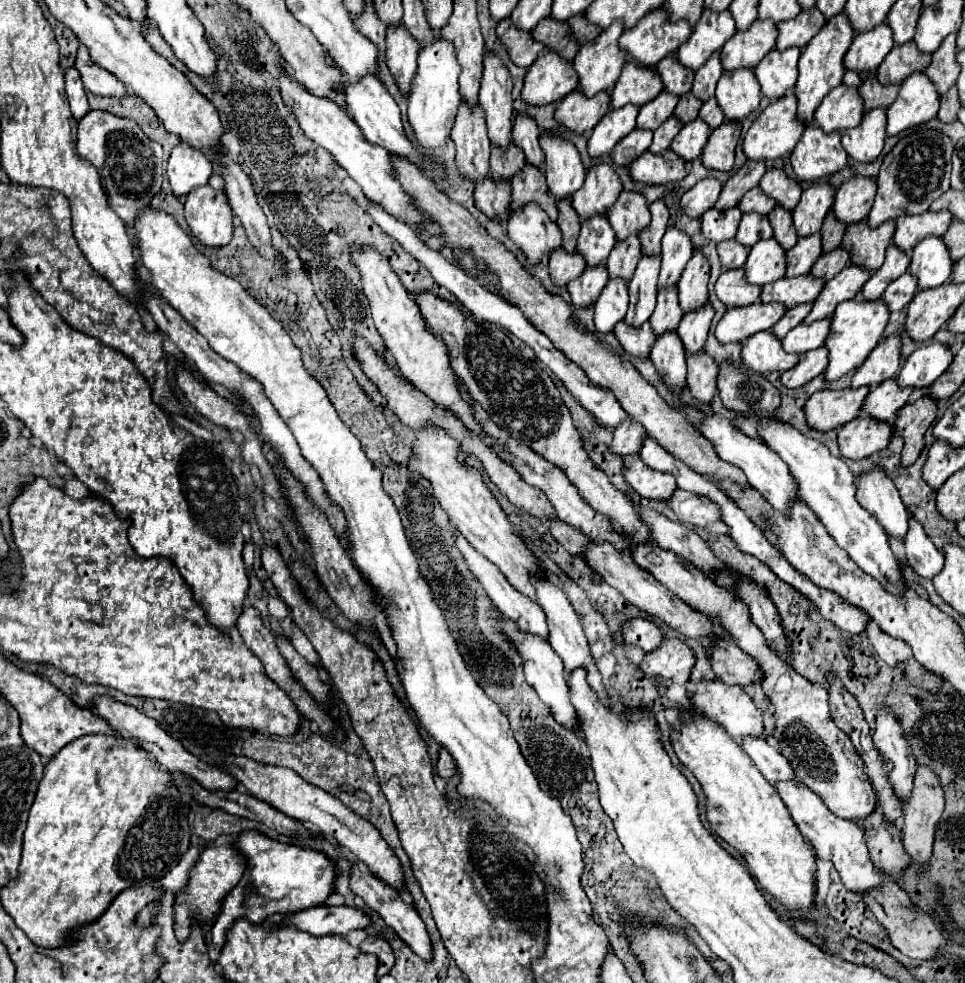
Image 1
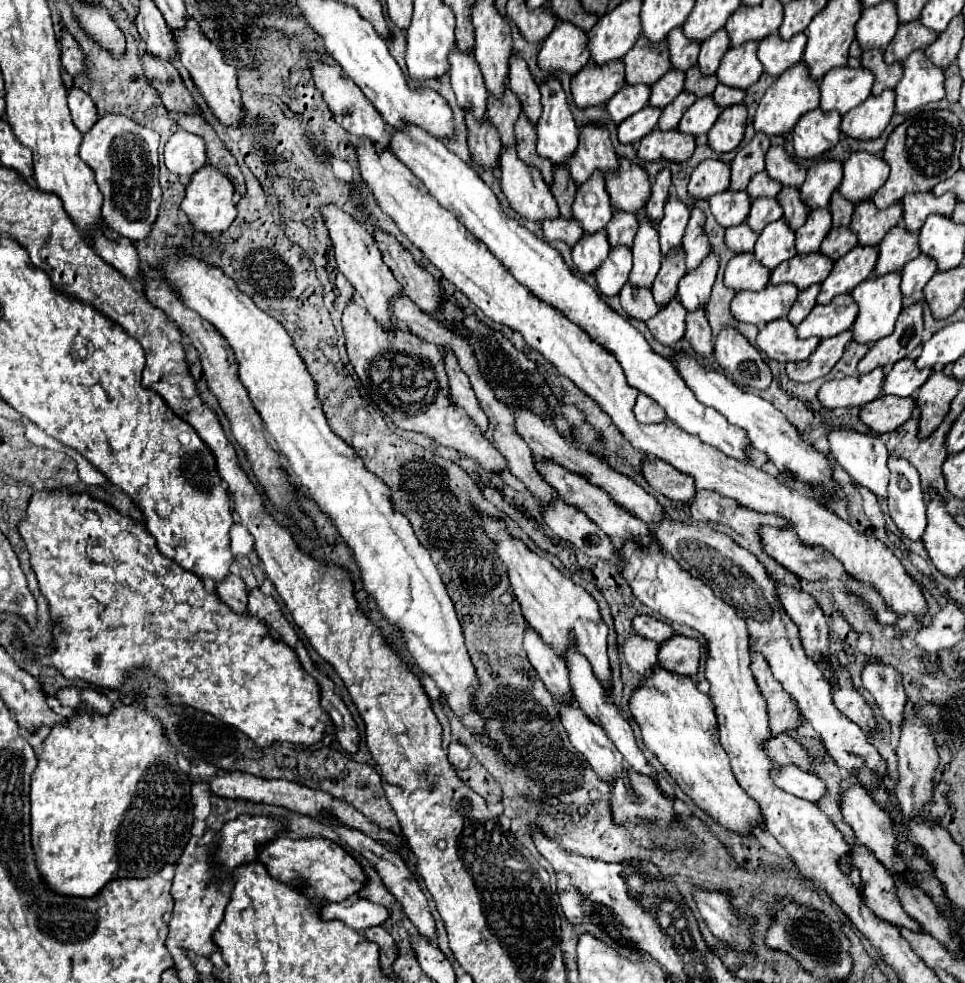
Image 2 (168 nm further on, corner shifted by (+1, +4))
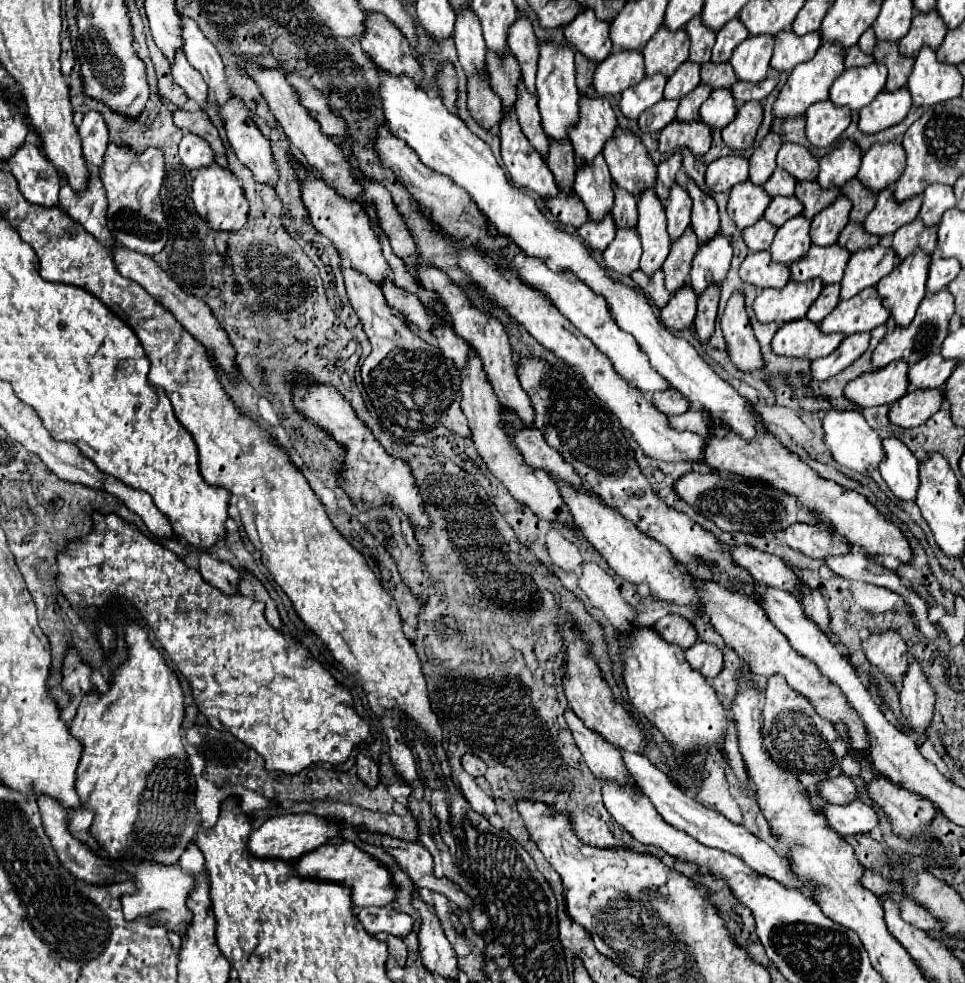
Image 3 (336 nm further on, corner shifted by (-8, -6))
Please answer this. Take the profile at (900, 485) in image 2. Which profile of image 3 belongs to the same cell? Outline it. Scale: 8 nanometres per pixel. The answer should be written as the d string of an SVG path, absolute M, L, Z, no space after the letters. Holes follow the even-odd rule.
M894 436L886 438L882 444L886 452L886 460L884 464L880 464L880 474L884 482L888 484L890 492L898 500L916 502L916 494L920 486L918 458L904 444L900 444L900 440L896 440Z

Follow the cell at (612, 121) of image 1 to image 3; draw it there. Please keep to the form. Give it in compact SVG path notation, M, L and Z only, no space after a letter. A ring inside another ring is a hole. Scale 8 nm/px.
M650 76L644 78L636 88L628 88L628 92L622 94L620 110L626 118L636 120L644 110L652 108L662 100L666 78L664 76Z

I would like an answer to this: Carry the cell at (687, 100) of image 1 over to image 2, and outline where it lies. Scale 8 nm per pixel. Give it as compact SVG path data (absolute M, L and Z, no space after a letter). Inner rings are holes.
M693 66L691 70L687 70L687 78L685 78L685 90L693 92L697 98L701 96L709 96L711 90L715 90L715 86L719 84L715 74L701 74L699 66Z

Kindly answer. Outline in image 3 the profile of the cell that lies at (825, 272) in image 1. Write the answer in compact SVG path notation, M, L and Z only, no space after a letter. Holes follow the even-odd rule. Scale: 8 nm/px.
M848 224L842 232L840 232L840 238L838 238L838 246L846 248L850 254L858 252L858 250L864 250L864 248L872 248L880 242L878 236L872 236L868 232L864 232L862 224Z

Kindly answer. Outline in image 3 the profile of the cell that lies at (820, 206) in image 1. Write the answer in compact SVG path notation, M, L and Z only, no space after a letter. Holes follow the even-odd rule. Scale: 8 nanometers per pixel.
M844 142L840 148L832 150L820 160L818 184L822 188L842 188L850 178L856 176L860 158L860 148L856 148L852 142Z

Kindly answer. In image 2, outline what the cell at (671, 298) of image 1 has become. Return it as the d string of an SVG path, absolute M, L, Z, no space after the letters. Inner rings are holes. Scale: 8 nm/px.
M683 248L675 250L675 254L667 254L661 260L661 270L653 282L653 298L659 306L665 306L677 294L677 282L685 276L685 254Z

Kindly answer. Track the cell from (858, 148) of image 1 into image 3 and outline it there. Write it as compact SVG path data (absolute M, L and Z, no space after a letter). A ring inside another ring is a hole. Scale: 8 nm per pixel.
M900 88L896 92L882 92L872 104L860 110L858 128L864 134L878 134L890 126L900 124L906 118L910 106L912 100L906 88Z

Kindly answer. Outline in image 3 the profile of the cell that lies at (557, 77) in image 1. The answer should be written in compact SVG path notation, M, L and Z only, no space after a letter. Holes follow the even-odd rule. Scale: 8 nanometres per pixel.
M582 10L568 26L564 26L564 38L572 44L586 60L602 62L612 50L612 42L608 36L608 24L596 20L596 16L588 10Z

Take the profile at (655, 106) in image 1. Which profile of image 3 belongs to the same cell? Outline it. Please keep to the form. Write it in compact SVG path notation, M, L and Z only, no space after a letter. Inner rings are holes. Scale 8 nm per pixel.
M684 62L676 74L666 82L664 98L666 100L682 100L688 92L692 92L700 84L700 64Z

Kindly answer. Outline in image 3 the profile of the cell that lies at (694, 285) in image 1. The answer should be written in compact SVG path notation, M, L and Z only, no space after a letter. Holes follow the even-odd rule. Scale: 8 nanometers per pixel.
M688 180L688 194L694 202L692 208L692 230L698 236L700 244L706 244L708 240L712 240L718 232L718 208L716 202L704 194L694 182Z

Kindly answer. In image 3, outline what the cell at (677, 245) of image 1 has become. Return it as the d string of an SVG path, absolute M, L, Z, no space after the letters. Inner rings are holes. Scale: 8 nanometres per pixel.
M674 184L672 192L670 192L670 200L666 204L668 234L670 234L672 242L676 242L690 226L690 214L692 214L692 198L688 196L686 190L682 190L678 184Z

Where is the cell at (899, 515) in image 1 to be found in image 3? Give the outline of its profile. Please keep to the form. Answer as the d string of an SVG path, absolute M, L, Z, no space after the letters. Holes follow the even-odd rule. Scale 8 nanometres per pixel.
M830 410L824 420L824 442L830 448L834 460L850 470L858 470L860 474L870 474L870 468L878 470L880 462L884 462L884 448L882 448L882 438L866 424L864 416L860 412L840 412L840 410Z

